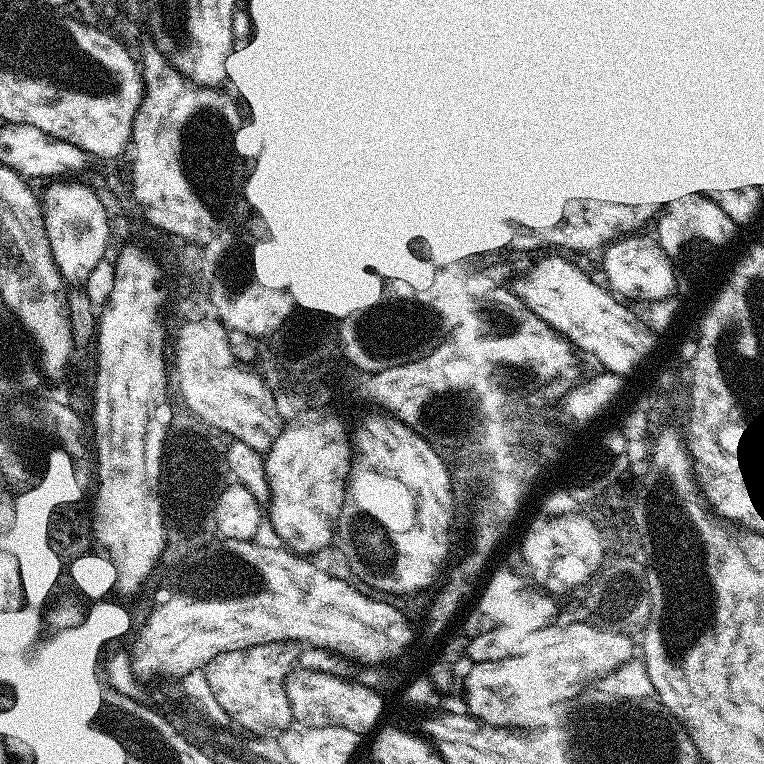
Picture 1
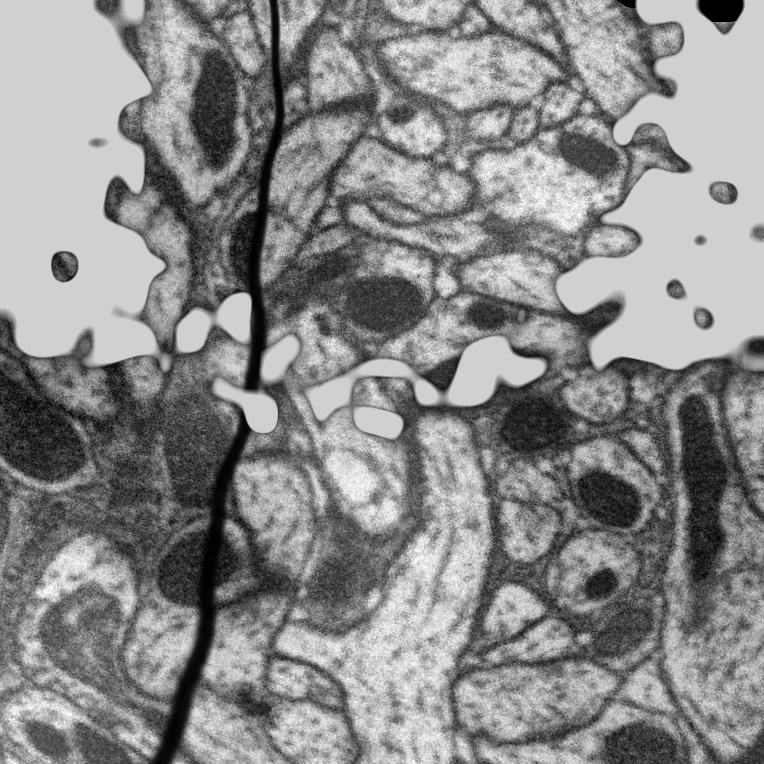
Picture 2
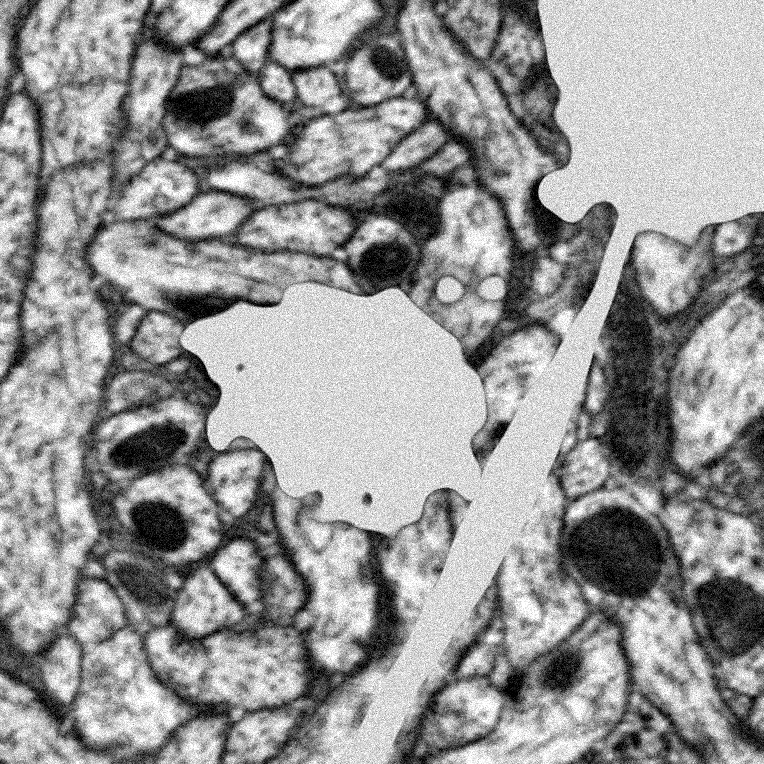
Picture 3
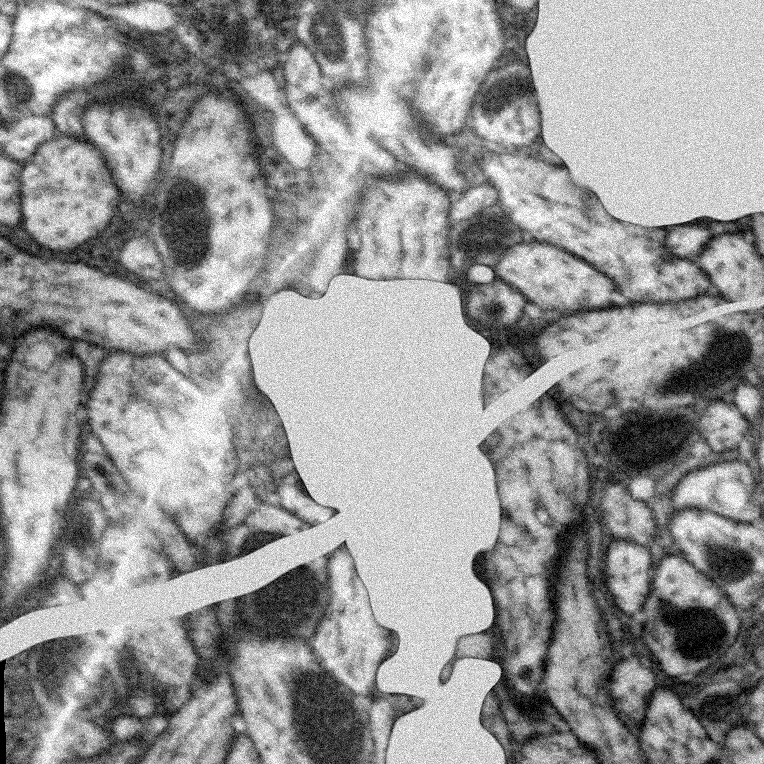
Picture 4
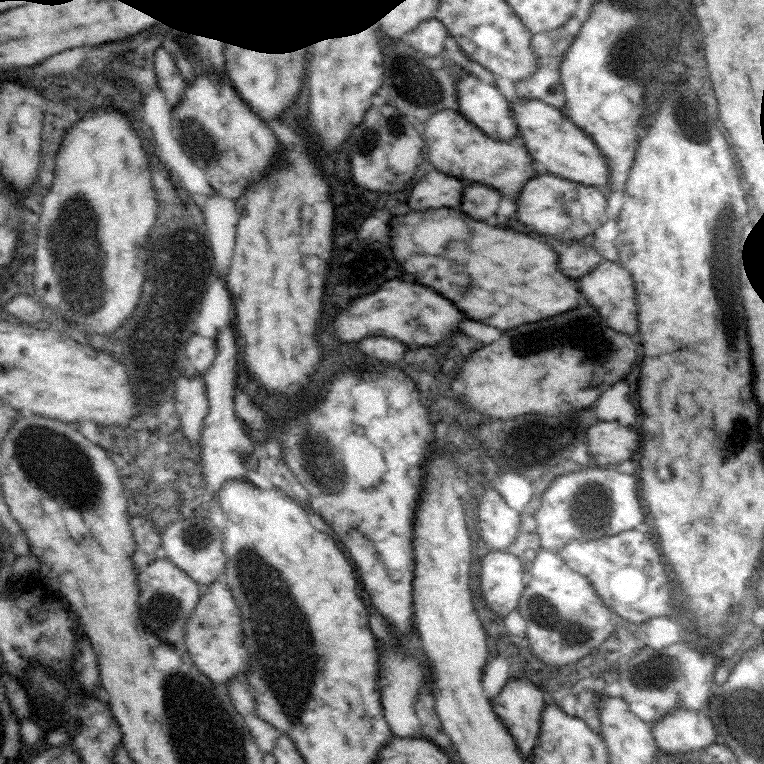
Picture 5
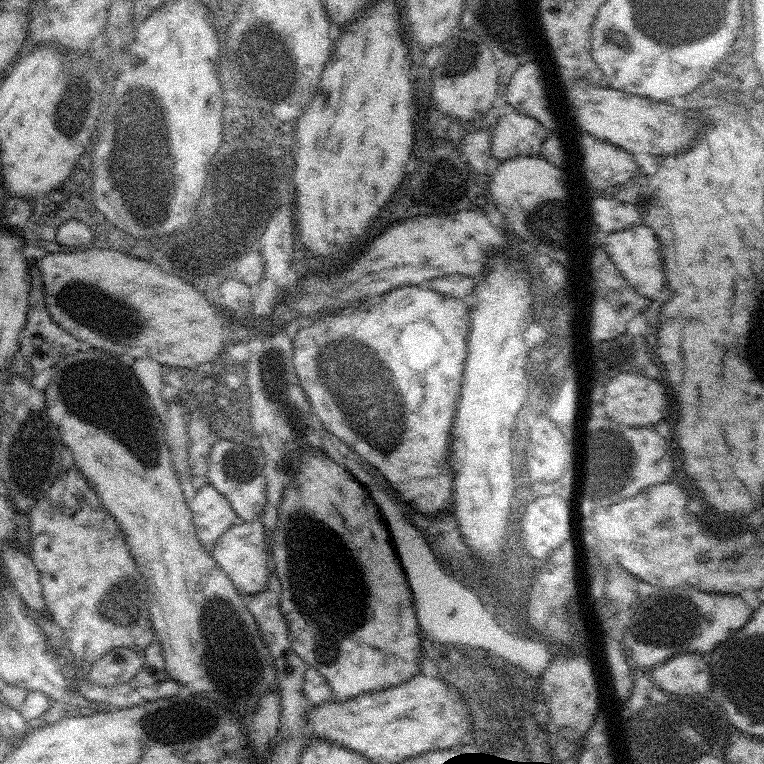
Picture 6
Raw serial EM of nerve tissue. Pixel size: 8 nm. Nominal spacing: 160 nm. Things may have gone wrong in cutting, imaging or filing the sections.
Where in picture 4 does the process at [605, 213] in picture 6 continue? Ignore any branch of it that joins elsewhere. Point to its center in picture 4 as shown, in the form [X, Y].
[687, 241]

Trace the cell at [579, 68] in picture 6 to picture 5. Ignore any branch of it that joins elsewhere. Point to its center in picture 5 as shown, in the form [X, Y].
[546, 86]

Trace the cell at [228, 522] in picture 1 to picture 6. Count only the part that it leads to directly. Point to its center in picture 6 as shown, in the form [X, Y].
[238, 471]

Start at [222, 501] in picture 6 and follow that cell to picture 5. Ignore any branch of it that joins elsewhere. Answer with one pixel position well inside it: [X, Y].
[168, 598]

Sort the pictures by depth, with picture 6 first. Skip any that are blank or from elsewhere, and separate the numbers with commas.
6, 5, 4, 3, 2, 1

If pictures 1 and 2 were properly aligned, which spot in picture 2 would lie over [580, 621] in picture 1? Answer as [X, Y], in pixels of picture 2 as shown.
[593, 641]

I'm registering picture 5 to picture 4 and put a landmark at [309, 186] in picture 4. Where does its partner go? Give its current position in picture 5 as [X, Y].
[187, 222]

